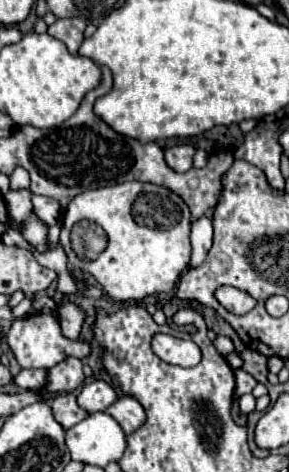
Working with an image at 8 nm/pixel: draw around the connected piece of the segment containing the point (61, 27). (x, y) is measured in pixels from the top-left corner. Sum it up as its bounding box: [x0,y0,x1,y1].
[49,18,87,54]

